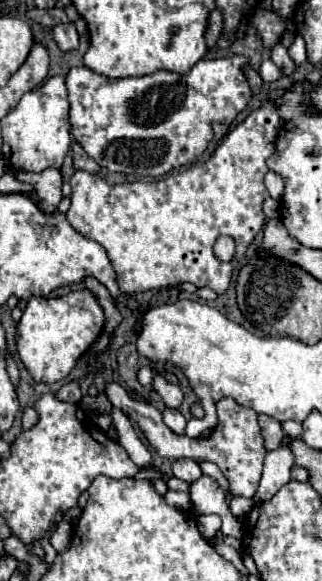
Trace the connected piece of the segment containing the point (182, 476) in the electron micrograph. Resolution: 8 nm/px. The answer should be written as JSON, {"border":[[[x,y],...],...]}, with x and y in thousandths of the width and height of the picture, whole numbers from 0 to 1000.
{"border":[[[568,788],[568,792],[543,792],[537,795],[537,816],[556,826],[575,826],[581,833],[593,833],[593,830],[606,830],[624,819],[624,806],[618,806],[618,799],[606,792]]]}

